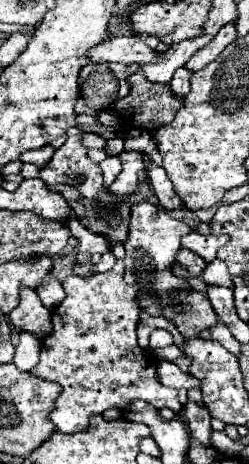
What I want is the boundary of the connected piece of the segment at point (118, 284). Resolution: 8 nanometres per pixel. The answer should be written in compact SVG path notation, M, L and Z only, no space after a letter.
M116 260L108 272L96 272L90 278L76 274L64 282L66 298L52 310L52 334L42 342L40 364L32 374L42 380L58 382L62 392L48 416L58 432L74 434L88 428L90 414L102 414L108 408L124 408L130 400L144 400L156 408L182 410L178 392L166 388L156 378L154 356L136 342L138 326L138 286L124 282L124 262Z

